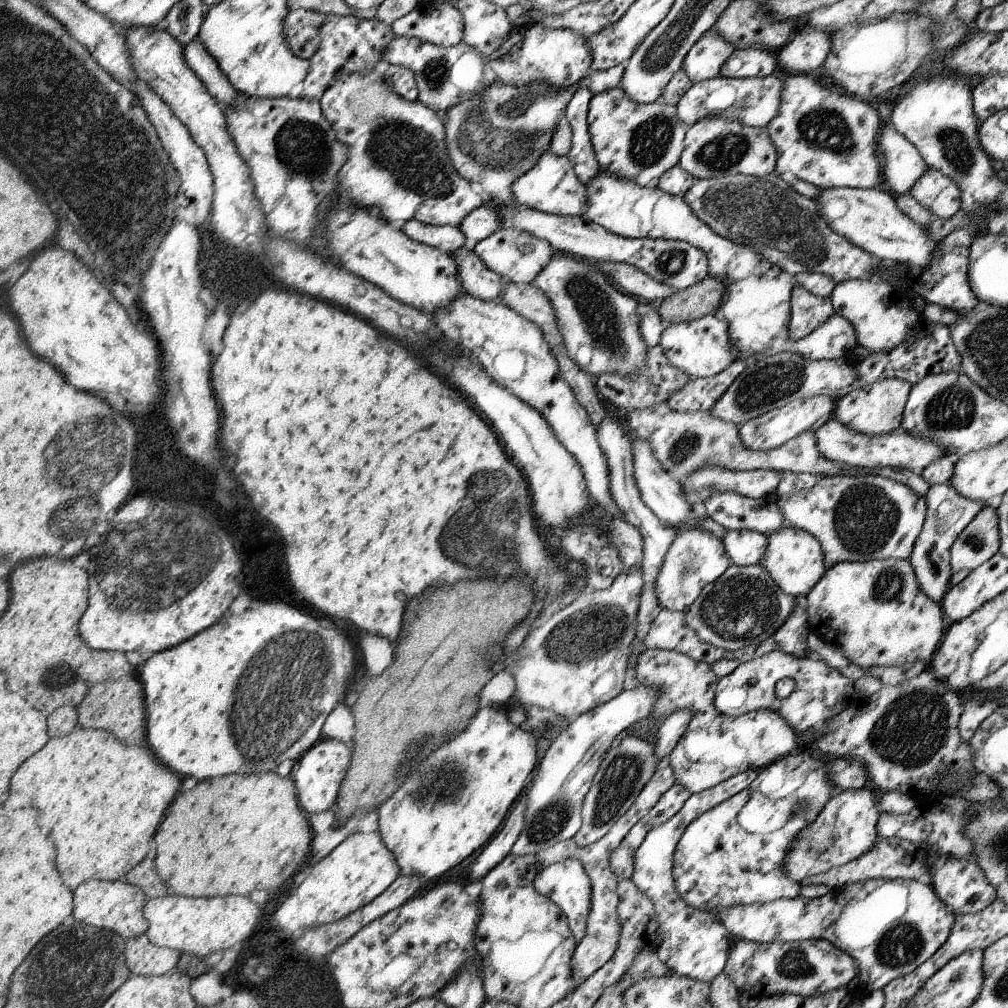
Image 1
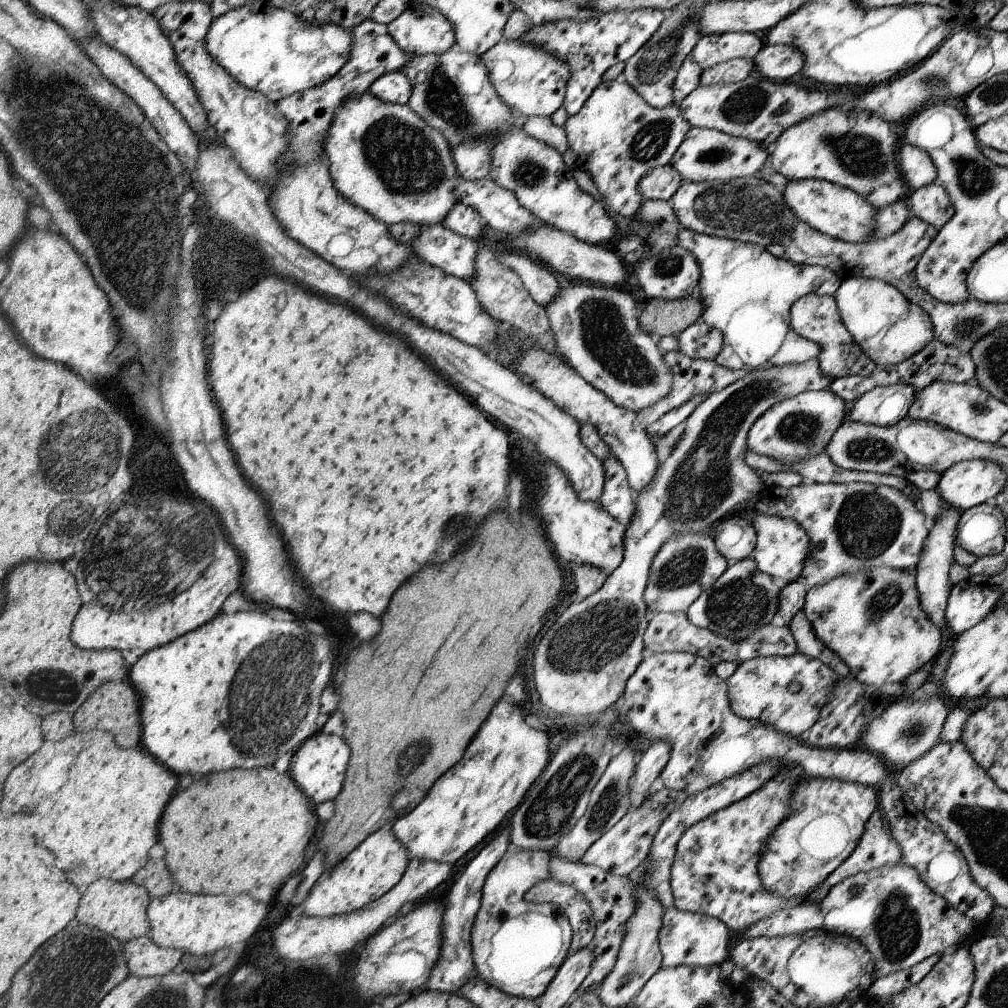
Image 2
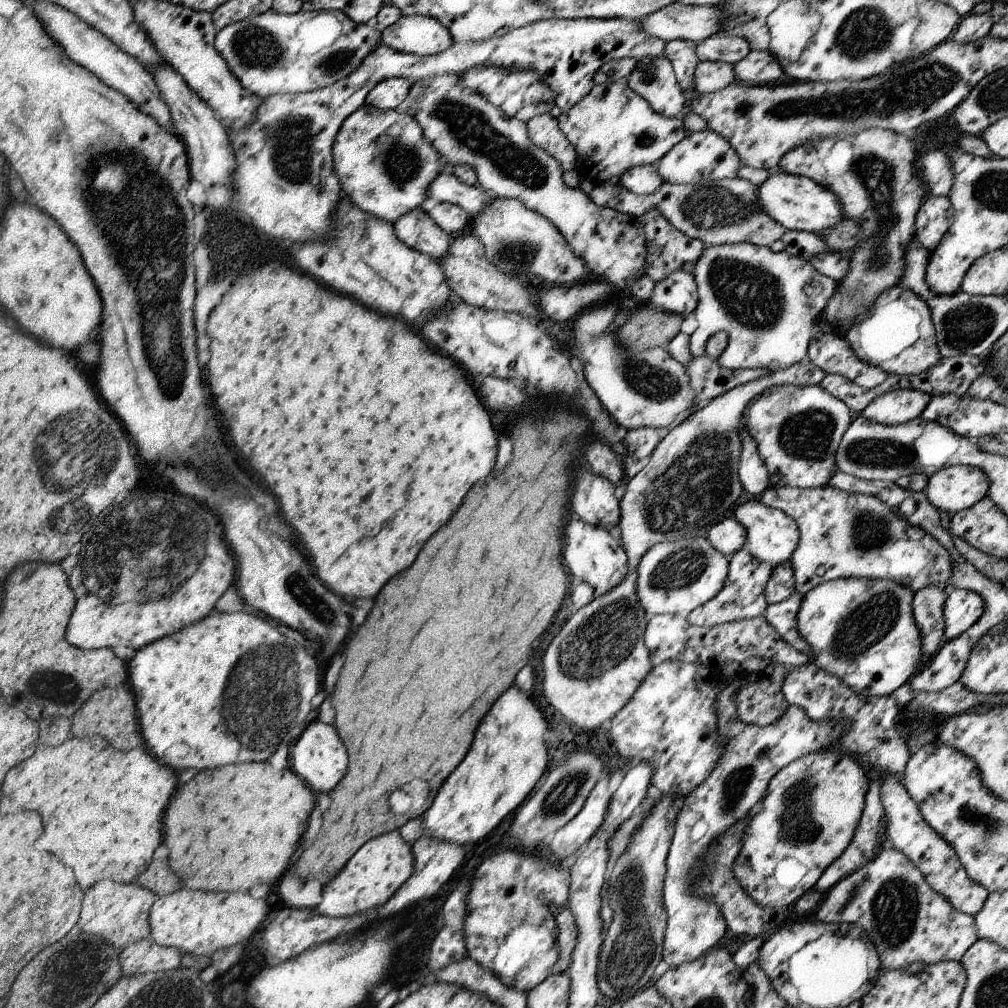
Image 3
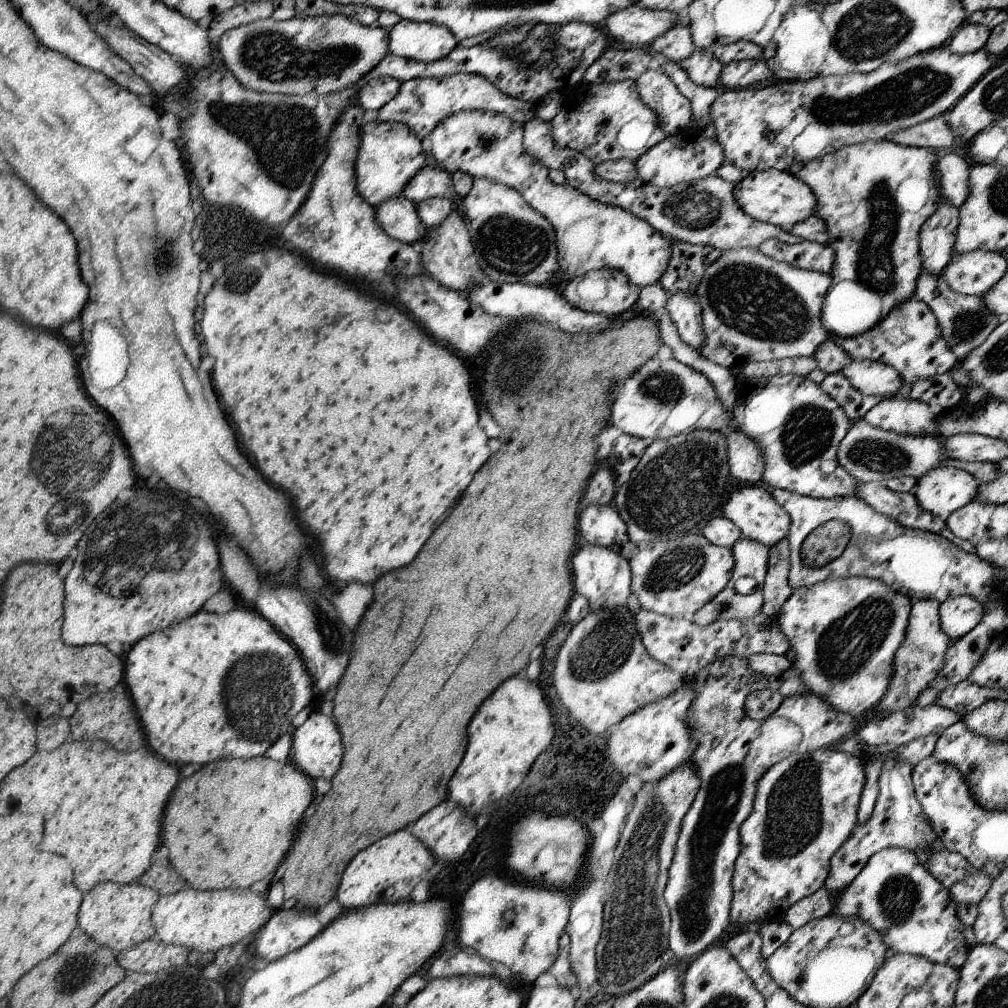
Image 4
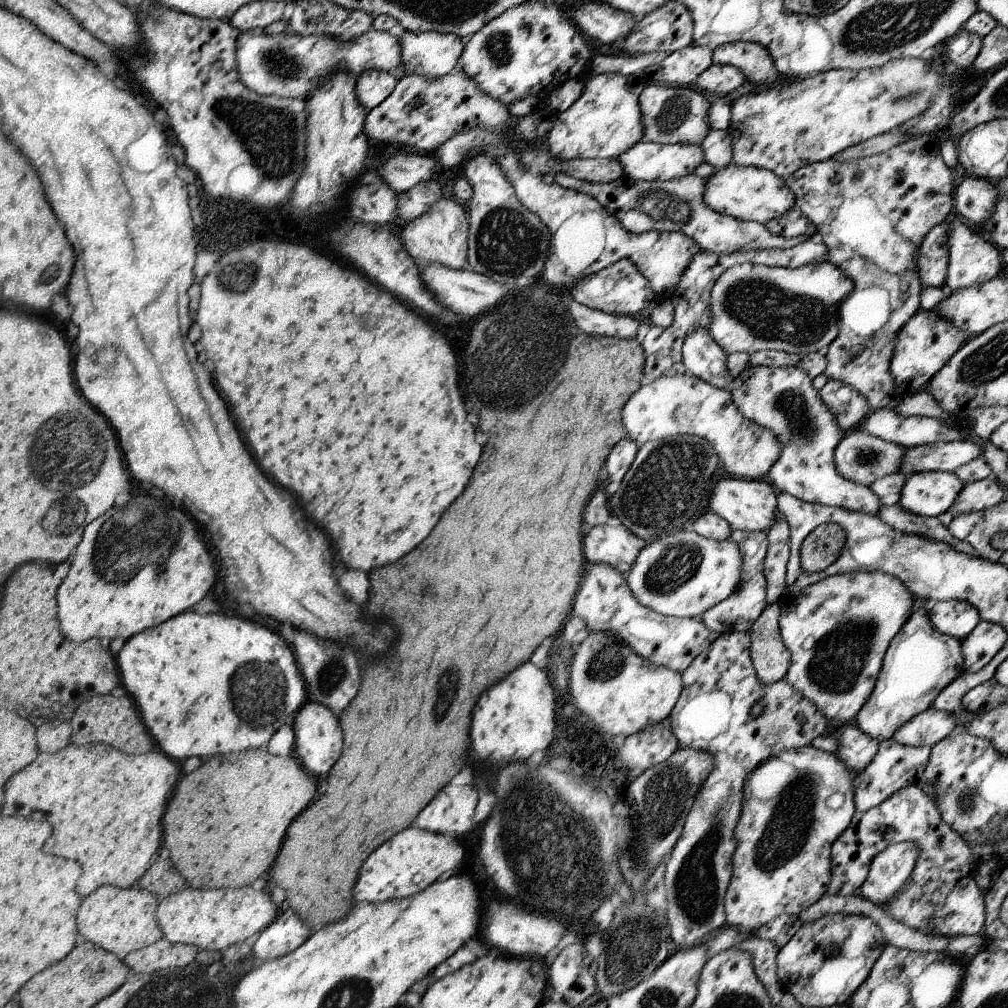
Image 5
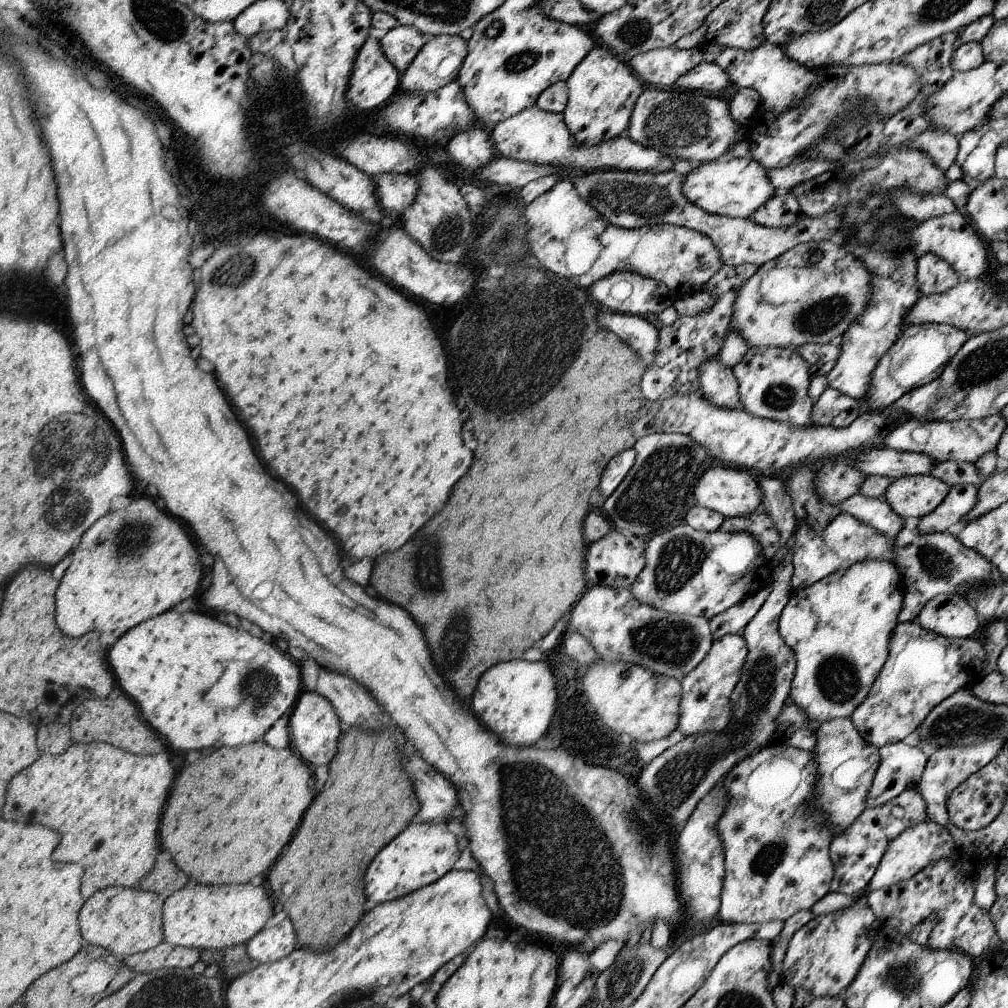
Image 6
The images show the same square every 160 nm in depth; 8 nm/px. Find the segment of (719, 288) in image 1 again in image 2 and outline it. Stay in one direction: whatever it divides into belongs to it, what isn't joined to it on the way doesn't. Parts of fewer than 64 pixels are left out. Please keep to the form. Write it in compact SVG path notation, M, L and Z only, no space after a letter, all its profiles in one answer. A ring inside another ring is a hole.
M697 292L682 300L649 299L640 318L646 334L662 338L677 336L700 320L703 305Z

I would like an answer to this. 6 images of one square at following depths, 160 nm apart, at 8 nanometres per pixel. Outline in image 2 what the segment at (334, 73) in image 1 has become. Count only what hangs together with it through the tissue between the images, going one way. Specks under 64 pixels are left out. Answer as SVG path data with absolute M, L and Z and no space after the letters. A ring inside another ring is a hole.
M371 18L349 31L353 34L351 58L338 74L321 85L276 102L286 119L289 141L281 161L277 162L280 177L273 182L267 199L286 234L326 262L354 274L387 275L417 255L410 245L393 239L385 223L351 203L337 190L330 167L322 163L322 153L337 111L349 99L363 95L385 74L404 72L413 56L394 42L387 25Z

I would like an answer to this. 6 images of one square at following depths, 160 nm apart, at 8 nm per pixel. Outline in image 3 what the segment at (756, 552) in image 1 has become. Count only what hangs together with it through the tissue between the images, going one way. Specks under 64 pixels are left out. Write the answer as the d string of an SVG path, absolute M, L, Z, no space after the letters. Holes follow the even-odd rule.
M730 516L716 526L711 526L707 538L715 548L730 558L746 546L747 532L734 516Z

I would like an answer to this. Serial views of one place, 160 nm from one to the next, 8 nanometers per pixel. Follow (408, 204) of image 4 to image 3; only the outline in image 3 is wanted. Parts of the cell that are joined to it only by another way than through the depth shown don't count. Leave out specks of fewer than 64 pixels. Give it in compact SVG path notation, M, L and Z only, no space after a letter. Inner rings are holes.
M422 209L403 214L393 222L393 231L407 247L436 259L445 260L447 248L454 236L445 233Z

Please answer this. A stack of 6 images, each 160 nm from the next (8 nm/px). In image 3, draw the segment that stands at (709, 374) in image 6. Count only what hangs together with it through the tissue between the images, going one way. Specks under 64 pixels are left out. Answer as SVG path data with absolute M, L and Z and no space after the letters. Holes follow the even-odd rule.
M674 271L661 283L656 283L650 305L669 313L683 316L696 310L698 304L697 284L693 273Z

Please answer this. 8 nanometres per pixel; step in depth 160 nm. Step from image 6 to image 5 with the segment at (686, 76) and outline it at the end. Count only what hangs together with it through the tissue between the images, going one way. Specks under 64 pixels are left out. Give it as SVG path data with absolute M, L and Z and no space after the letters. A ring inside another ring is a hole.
M712 64L697 78L694 88L712 97L726 96L746 80L746 76L737 67Z

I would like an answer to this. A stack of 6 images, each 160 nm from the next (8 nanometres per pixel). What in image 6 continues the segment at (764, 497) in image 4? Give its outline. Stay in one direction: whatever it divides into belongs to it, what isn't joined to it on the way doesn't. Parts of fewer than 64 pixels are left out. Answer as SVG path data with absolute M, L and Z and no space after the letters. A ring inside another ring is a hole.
M708 468L693 488L694 503L719 512L724 518L746 516L760 506L761 500L762 491L757 479L750 472L737 468Z

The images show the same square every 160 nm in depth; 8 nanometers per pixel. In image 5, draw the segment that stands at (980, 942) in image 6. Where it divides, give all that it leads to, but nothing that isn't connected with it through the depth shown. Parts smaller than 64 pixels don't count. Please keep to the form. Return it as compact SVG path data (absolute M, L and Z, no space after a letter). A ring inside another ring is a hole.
M920 785L900 789L882 804L863 813L856 812L849 828L833 842L833 872L828 894L842 896L858 892L869 875L871 860L877 854L880 854L888 845L900 841L914 841L920 850L920 866L916 867L910 880L896 891L891 901L886 901L881 907L894 920L904 923L911 929L923 932L925 935L951 937L981 935L985 928L985 894L978 888L975 872L970 868L975 863L973 848L955 830L952 830L952 827L948 826L939 814L940 811L934 798L927 795Z

